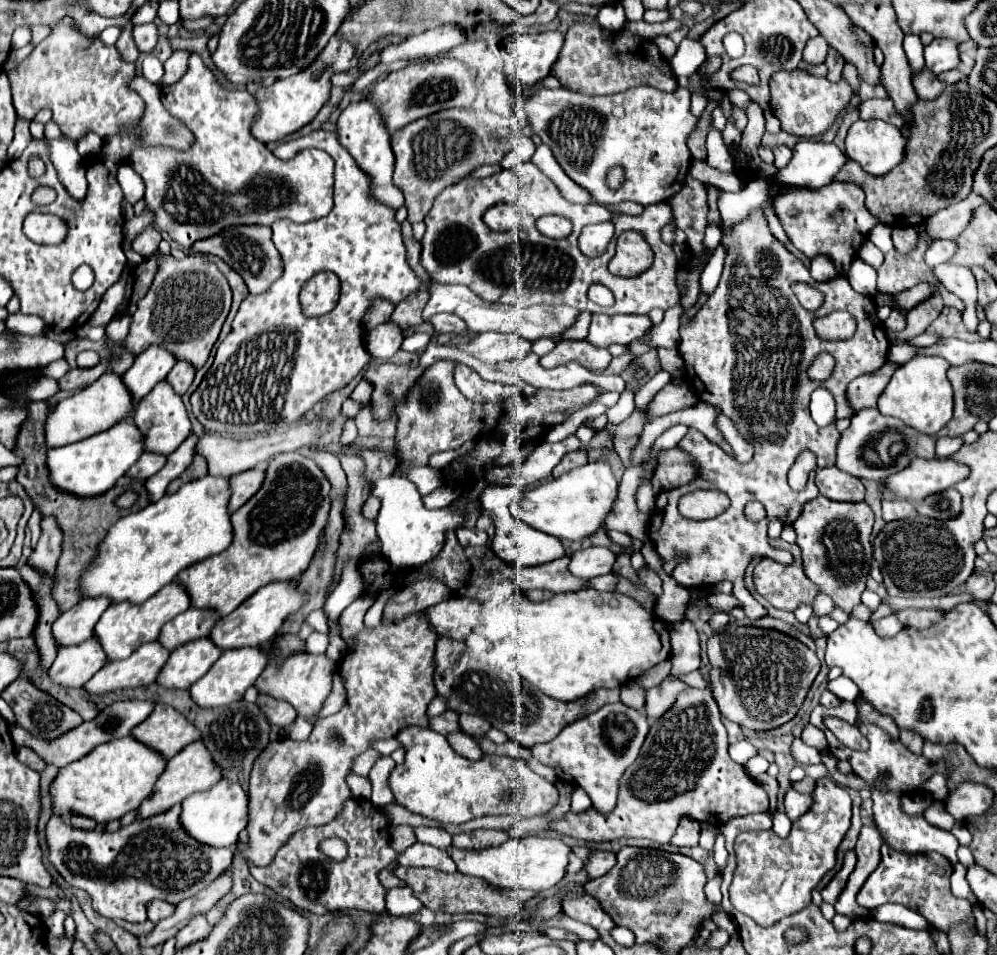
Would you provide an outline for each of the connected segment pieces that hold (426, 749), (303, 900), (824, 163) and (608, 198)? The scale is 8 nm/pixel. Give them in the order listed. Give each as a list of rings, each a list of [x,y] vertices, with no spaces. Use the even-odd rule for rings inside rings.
[[[406,726],[400,730],[396,740],[404,744],[406,762],[392,770],[388,786],[396,802],[412,814],[458,826],[488,814],[516,814],[520,818],[540,816],[558,804],[556,786],[532,772],[520,758],[484,754],[480,760],[472,762],[456,754],[442,734],[420,726]],[[516,790],[520,790],[520,796],[512,796]]]
[[[350,798],[348,802],[344,802],[344,810],[340,810],[340,814],[334,818],[334,822],[328,822],[328,826],[308,826],[304,830],[298,830],[296,834],[292,834],[292,838],[276,852],[276,858],[268,864],[268,866],[252,866],[252,862],[248,862],[250,874],[262,882],[264,886],[272,888],[276,894],[280,894],[282,898],[290,900],[294,906],[310,910],[314,914],[324,914],[326,910],[350,910],[350,908],[358,908],[358,910],[366,910],[366,912],[382,912],[384,910],[384,896],[386,890],[378,880],[378,872],[384,870],[386,866],[390,866],[392,862],[398,862],[404,867],[432,867],[438,870],[444,870],[448,874],[458,872],[456,864],[452,862],[452,858],[444,852],[444,850],[428,844],[412,844],[406,852],[396,852],[390,846],[390,822],[384,816],[382,808],[374,806],[370,800],[362,800],[362,798]],[[338,836],[346,842],[348,846],[348,856],[344,858],[344,862],[328,862],[330,858],[326,854],[322,854],[320,850],[320,842],[324,838],[332,838]]]
[[[802,140],[802,142],[798,142],[798,144],[794,146],[794,156],[792,156],[792,160],[788,162],[788,166],[782,168],[782,170],[778,170],[778,172],[770,178],[768,196],[766,196],[766,200],[764,200],[764,204],[762,204],[762,212],[764,212],[764,218],[766,218],[768,226],[770,226],[770,232],[772,232],[780,242],[787,242],[789,239],[788,236],[784,234],[784,229],[782,224],[780,224],[780,218],[776,216],[772,202],[774,202],[780,194],[784,194],[786,188],[812,188],[812,190],[816,190],[816,188],[822,188],[822,186],[830,184],[832,178],[834,178],[834,174],[842,168],[842,164],[844,164],[846,160],[848,160],[846,154],[842,154],[842,150],[840,150],[836,144]]]
[[[638,86],[610,96],[540,90],[526,98],[524,108],[530,126],[550,146],[564,172],[600,204],[632,200],[650,206],[680,192],[692,162],[688,138],[698,124],[698,118],[690,112],[690,92],[686,88],[678,86],[674,92],[662,92]],[[616,166],[624,170],[624,182],[618,190],[612,190],[606,184],[606,170]]]

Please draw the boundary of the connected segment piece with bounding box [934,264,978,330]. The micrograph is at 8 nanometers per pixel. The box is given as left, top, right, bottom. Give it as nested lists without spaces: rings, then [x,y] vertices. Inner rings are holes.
[[[940,264],[934,268],[934,274],[942,282],[946,290],[956,294],[968,308],[964,312],[964,324],[968,330],[976,330],[978,316],[976,316],[976,278],[972,278],[972,270],[954,264]]]

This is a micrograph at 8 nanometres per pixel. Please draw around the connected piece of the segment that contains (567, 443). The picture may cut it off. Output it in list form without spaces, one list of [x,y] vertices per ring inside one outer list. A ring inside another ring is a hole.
[[[568,436],[562,442],[540,442],[534,452],[524,460],[524,464],[520,466],[494,466],[486,478],[498,486],[508,486],[508,484],[516,484],[522,488],[528,488],[532,484],[538,484],[540,480],[548,478],[552,468],[562,460],[562,456],[566,452],[574,452],[580,450],[582,442],[576,436]]]

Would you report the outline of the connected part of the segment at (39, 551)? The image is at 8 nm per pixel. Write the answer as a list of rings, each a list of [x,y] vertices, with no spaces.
[[[44,518],[42,536],[32,556],[28,558],[28,566],[36,566],[36,570],[44,570],[44,574],[52,574],[56,570],[56,562],[60,558],[60,542],[62,532],[54,518]]]

